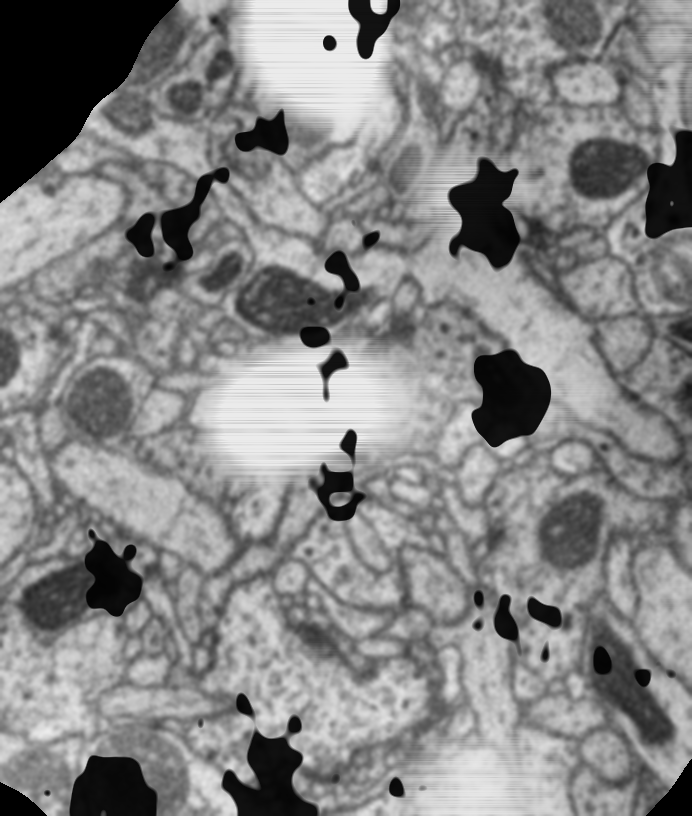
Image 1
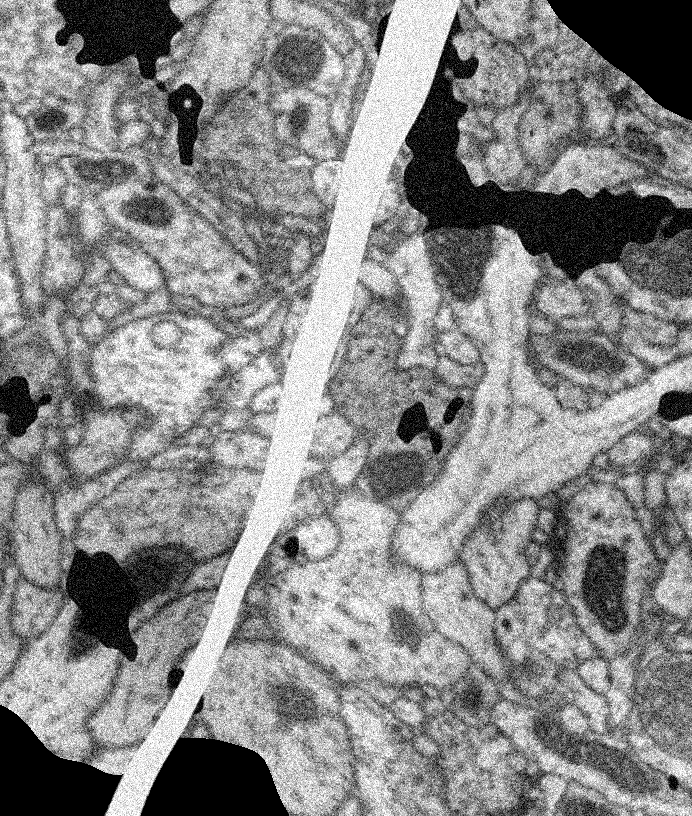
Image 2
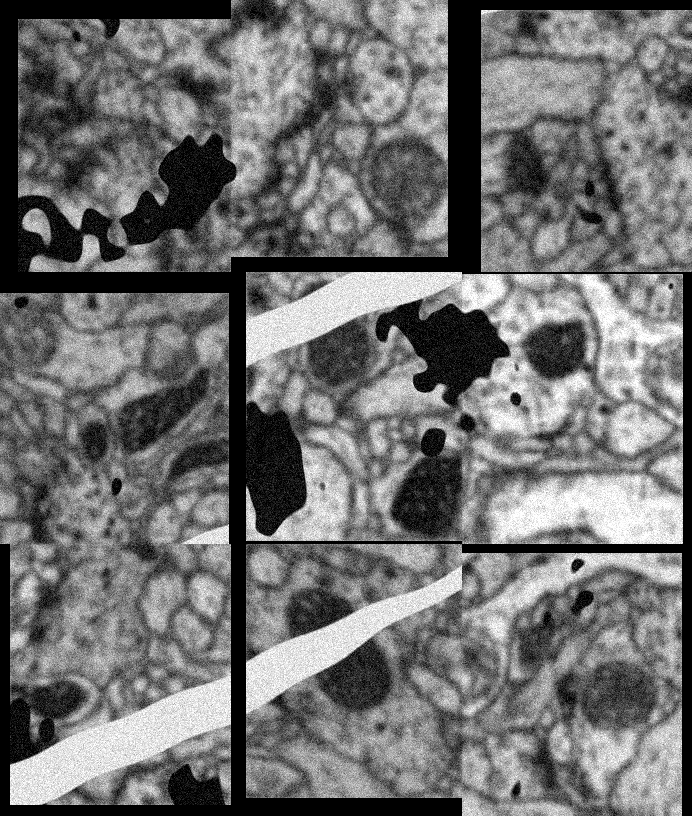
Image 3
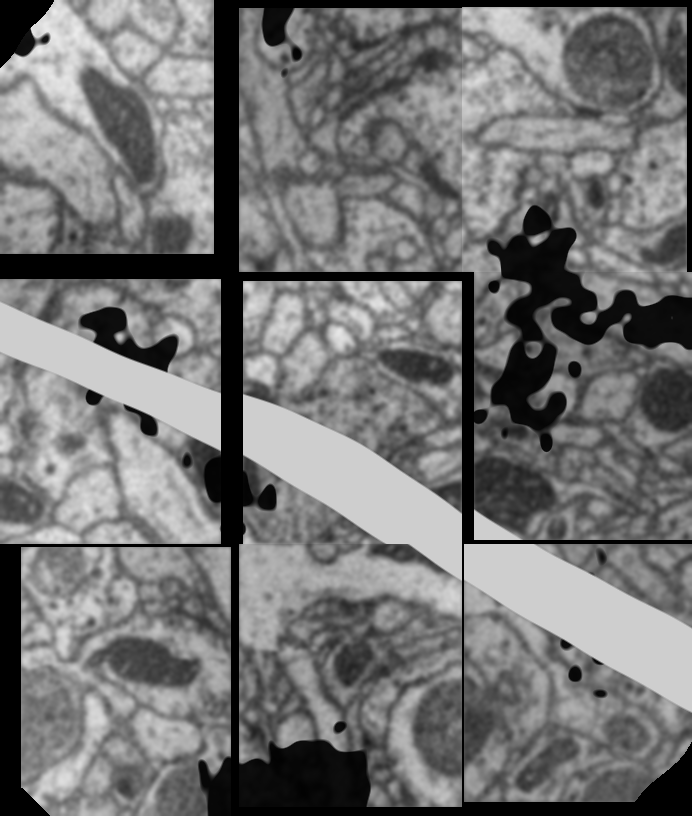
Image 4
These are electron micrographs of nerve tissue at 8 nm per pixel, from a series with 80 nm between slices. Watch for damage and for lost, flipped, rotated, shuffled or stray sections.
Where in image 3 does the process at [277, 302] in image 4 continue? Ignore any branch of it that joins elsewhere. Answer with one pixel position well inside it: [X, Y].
[196, 635]

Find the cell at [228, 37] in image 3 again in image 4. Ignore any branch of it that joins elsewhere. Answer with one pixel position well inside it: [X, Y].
[156, 736]

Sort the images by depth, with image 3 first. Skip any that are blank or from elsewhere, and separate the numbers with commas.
3, 1, 4, 2

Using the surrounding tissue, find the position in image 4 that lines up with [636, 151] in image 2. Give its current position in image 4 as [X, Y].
[542, 750]

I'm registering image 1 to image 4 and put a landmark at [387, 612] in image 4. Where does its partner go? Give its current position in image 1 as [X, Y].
[351, 234]

